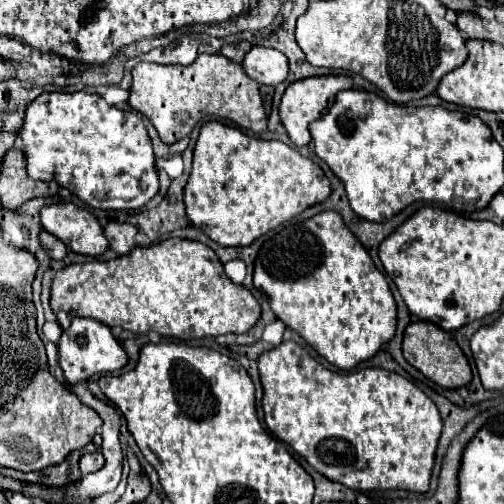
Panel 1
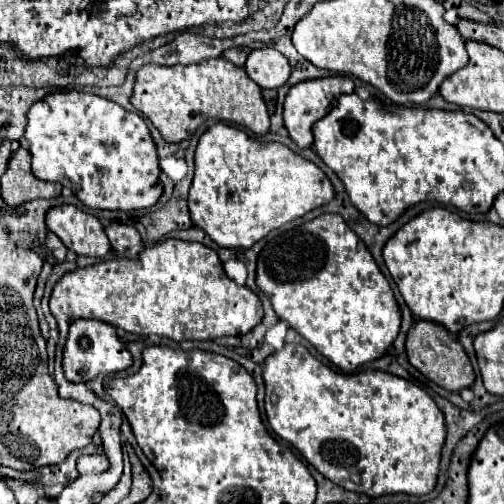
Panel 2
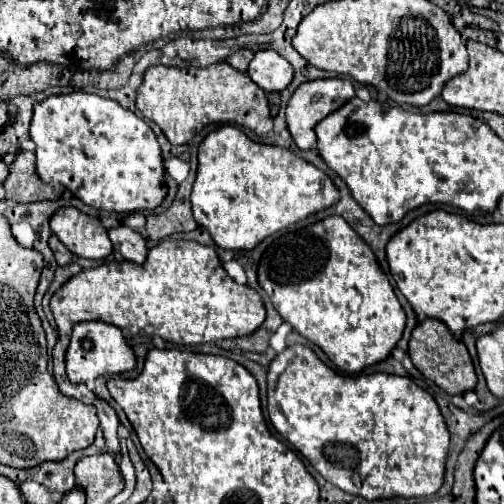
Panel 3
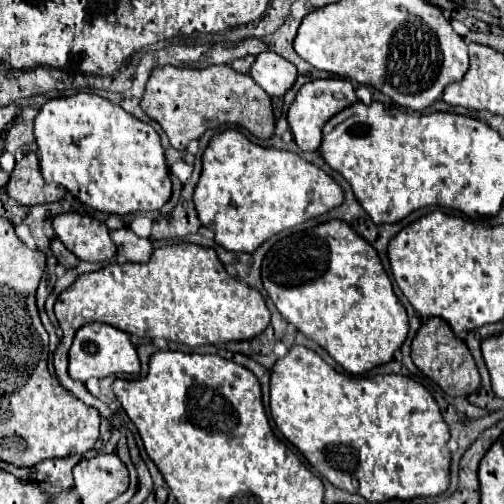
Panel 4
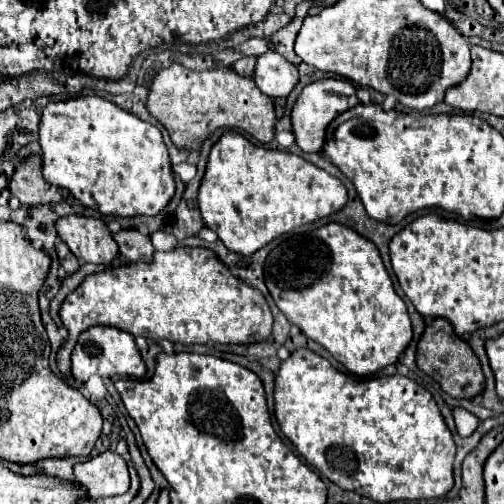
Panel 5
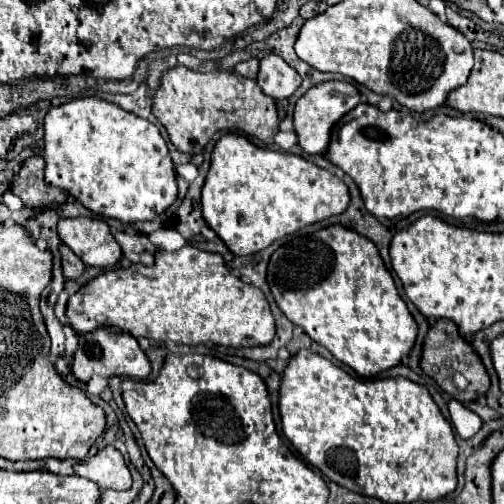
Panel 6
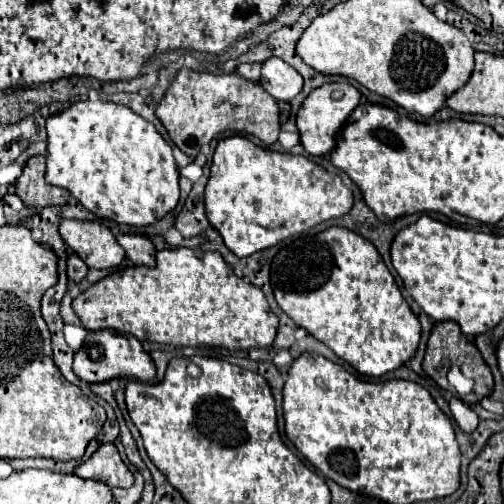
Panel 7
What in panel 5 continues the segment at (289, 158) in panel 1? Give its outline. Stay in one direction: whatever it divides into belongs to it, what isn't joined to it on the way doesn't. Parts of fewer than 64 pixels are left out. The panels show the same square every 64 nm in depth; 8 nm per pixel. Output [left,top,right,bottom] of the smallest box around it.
[198,132,348,256]

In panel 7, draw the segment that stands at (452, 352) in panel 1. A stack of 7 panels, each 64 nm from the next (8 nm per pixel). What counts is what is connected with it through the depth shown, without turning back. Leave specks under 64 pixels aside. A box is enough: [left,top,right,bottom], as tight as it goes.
[422,322,494,404]

